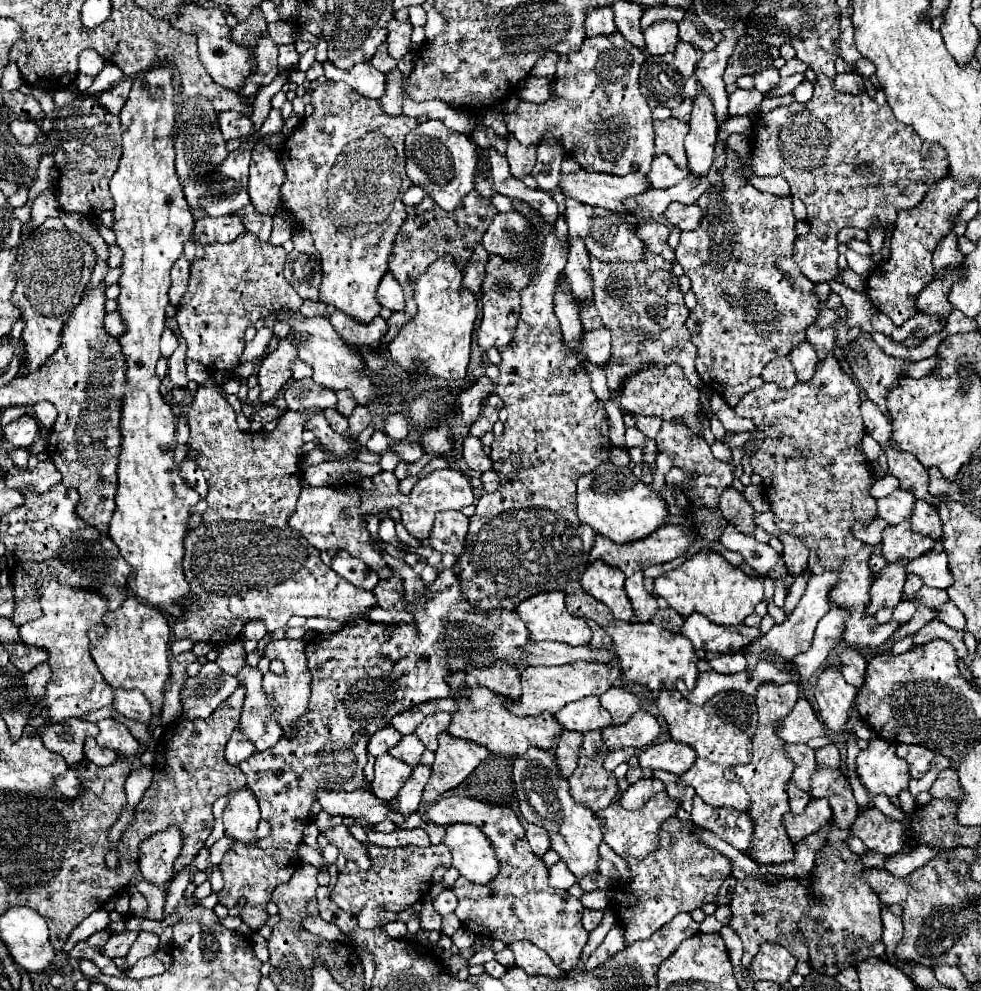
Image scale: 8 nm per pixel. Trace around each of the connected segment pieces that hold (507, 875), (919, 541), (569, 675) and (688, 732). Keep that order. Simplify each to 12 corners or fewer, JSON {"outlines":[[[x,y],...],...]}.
{"outlines":[[[448,796],[426,814],[474,824],[500,872],[458,878],[476,936],[528,940],[560,970],[588,942],[578,898],[548,884],[510,806]],[[910,522],[882,534],[886,562],[912,560],[934,540],[910,530]],[[578,660],[520,674],[518,716],[604,694],[620,670]],[[668,690],[658,710],[672,740],[696,750],[682,774],[714,808],[748,810],[724,778],[748,764],[756,704],[738,692],[694,706]]]}

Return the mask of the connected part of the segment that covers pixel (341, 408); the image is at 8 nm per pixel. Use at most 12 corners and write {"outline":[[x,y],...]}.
{"outline":[[350,390],[336,392],[338,412],[350,416],[358,406]]}

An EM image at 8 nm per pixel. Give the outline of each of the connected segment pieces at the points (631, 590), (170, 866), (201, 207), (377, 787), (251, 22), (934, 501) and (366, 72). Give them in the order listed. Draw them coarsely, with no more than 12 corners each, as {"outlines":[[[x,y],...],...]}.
{"outlines":[[[642,572],[626,578],[634,616],[646,624],[658,612]],[[168,828],[140,846],[142,876],[168,886],[182,834]],[[256,138],[230,152],[210,182],[184,180],[194,218],[250,204],[248,168]],[[380,754],[374,764],[372,792],[392,800],[412,768]],[[256,8],[246,22],[232,28],[232,40],[248,46],[254,58],[256,40],[266,34],[266,20]],[[884,448],[890,474],[902,490],[936,508],[938,498],[928,492],[928,470],[914,454]],[[324,62],[324,76],[346,82],[366,98],[380,98],[386,74],[370,62],[348,72]]]}

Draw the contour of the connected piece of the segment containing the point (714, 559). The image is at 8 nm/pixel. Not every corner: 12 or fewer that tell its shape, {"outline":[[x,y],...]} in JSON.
{"outline":[[698,552],[654,580],[684,618],[740,626],[762,580],[718,552]]}

